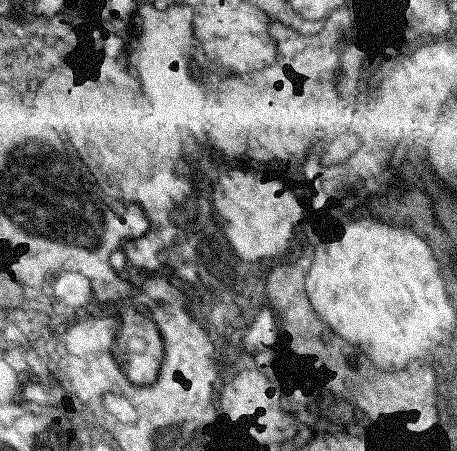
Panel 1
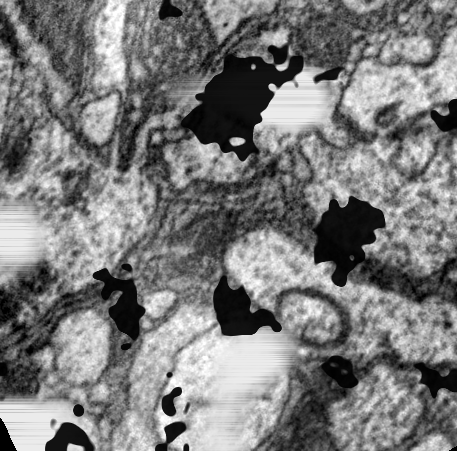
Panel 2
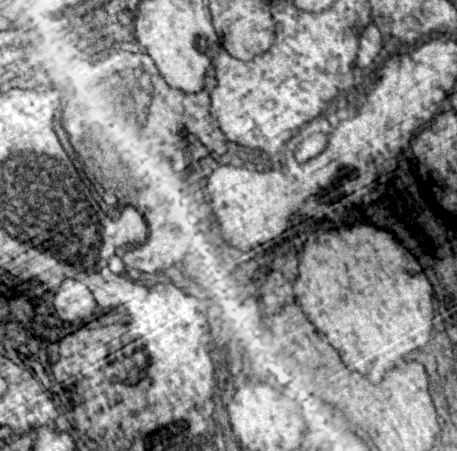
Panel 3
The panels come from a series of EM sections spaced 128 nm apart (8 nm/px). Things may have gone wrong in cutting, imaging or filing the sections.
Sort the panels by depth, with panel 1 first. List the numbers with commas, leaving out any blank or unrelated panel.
1, 3, 2

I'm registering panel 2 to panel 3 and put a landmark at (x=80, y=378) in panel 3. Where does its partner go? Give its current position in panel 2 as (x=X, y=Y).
(x=29, y=158)

